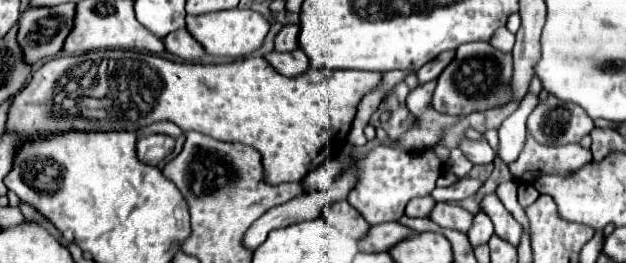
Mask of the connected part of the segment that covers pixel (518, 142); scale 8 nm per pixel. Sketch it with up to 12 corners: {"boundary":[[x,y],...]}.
{"boundary":[[527,93],[519,109],[498,129],[498,155],[511,163],[517,159],[525,121],[539,103]]}

